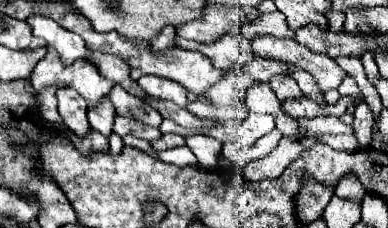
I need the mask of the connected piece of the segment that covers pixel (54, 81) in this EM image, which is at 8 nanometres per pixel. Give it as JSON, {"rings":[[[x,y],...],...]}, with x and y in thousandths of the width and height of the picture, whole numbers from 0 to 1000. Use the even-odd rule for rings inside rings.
{"rings":[[[124,211],[124,237],[113,246],[113,263],[103,263],[103,281],[93,281],[93,298],[88,298],[88,316],[82,316],[82,333],[77,333],[72,351],[77,351],[77,377],[82,377],[88,421],[93,421],[93,439],[98,439],[103,518],[129,539],[144,539],[144,553],[155,553],[155,561],[165,561],[165,570],[170,570],[170,544],[165,544],[149,496],[147,430],[139,421],[155,377],[186,377],[186,386],[191,386],[206,421],[216,421],[222,447],[237,456],[237,465],[253,456],[268,421],[278,421],[278,404],[284,404],[289,377],[294,377],[289,351],[268,342],[268,333],[258,325],[258,307],[253,307],[232,263],[206,254],[206,263],[196,263],[191,281],[165,289],[165,281],[155,272],[155,246],[144,246],[144,219],[134,219],[134,211]]]}

